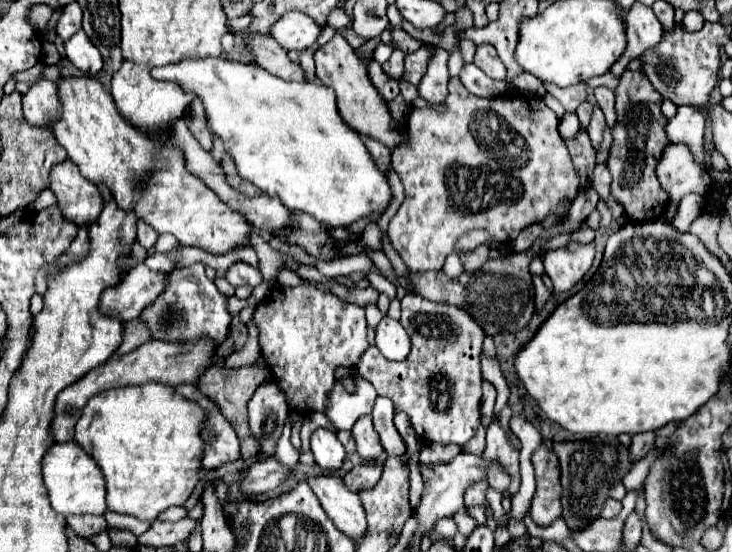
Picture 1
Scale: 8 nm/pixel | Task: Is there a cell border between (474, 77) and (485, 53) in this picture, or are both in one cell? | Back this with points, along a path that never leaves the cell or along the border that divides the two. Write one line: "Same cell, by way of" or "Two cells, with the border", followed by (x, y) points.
Two cells, with the border (473, 63), (476, 64), (476, 66), (479, 66), (490, 78), (499, 81), (505, 81)

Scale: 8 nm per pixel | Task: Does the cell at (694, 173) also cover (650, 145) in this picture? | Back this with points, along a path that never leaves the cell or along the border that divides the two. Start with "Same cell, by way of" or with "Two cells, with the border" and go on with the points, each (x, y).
Two cells, with the border (669, 143), (669, 146), (662, 152), (655, 169), (660, 186), (664, 190), (665, 195), (668, 195), (669, 205)

